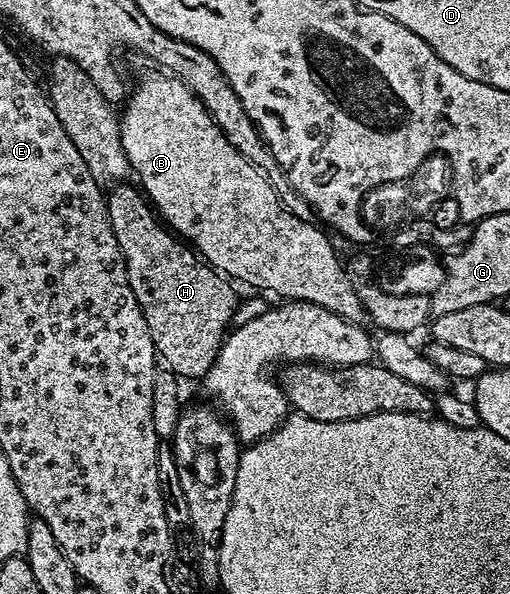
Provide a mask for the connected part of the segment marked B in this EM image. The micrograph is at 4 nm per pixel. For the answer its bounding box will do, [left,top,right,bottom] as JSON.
[120,71,366,325]

